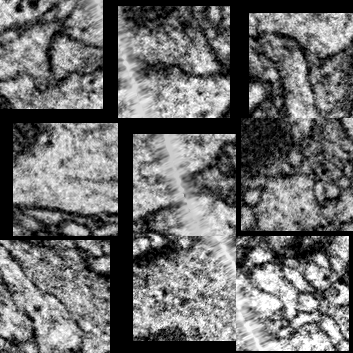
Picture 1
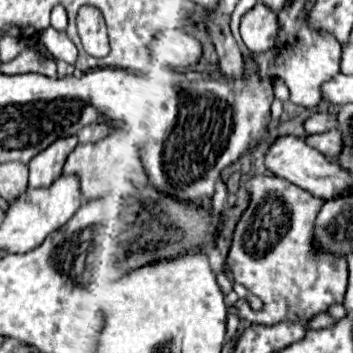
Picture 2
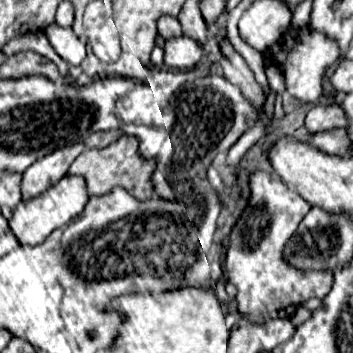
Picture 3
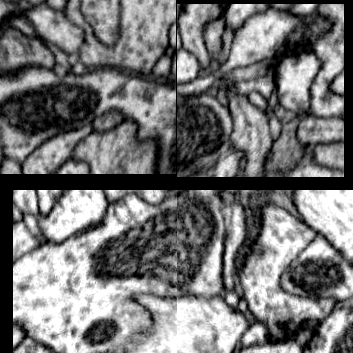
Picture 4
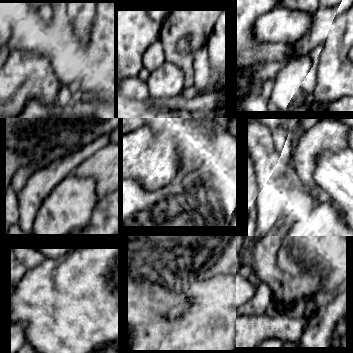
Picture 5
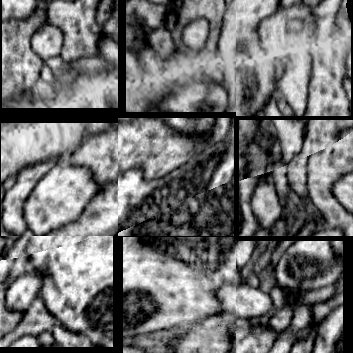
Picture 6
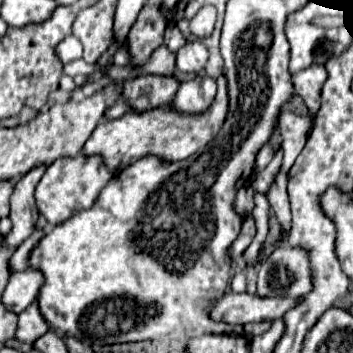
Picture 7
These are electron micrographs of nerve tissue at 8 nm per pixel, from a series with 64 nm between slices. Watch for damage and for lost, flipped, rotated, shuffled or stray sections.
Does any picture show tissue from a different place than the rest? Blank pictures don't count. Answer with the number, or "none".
1

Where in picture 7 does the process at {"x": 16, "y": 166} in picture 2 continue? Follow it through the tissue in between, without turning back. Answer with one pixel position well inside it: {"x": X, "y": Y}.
{"x": 0, "y": 197}

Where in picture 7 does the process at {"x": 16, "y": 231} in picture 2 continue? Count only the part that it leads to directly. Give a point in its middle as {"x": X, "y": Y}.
{"x": 71, "y": 185}

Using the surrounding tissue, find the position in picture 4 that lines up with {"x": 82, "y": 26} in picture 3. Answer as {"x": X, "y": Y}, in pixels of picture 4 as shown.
{"x": 78, "y": 12}

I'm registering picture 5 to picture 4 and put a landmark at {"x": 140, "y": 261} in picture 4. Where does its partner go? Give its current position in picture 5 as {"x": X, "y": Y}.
{"x": 136, "y": 266}

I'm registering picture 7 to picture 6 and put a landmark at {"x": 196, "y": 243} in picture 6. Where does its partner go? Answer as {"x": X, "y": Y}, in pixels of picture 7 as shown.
{"x": 169, "y": 248}

